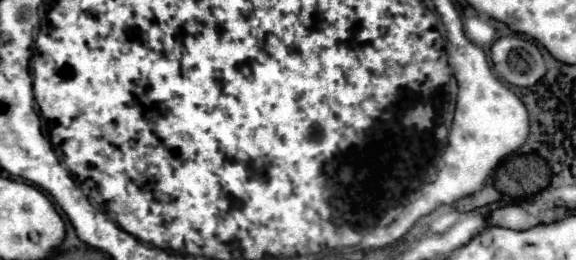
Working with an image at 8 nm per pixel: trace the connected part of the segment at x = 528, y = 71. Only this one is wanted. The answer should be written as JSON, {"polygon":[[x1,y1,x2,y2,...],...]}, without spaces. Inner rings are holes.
{"polygon":[[502,37,492,45,490,53,496,73,512,85,530,87,546,73,538,47,522,37]]}

